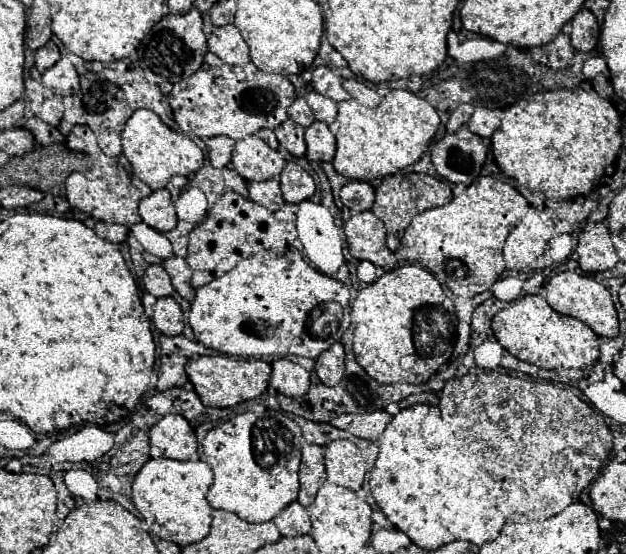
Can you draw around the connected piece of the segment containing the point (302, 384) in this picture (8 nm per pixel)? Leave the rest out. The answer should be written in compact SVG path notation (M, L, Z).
M279 358L273 362L273 372L269 376L269 386L287 396L303 396L309 388L309 372L301 366L289 362L287 358Z

